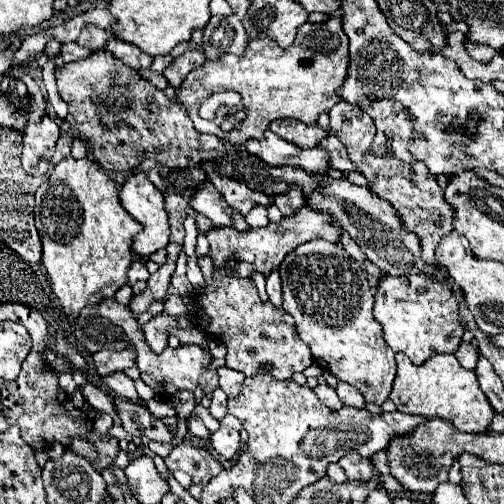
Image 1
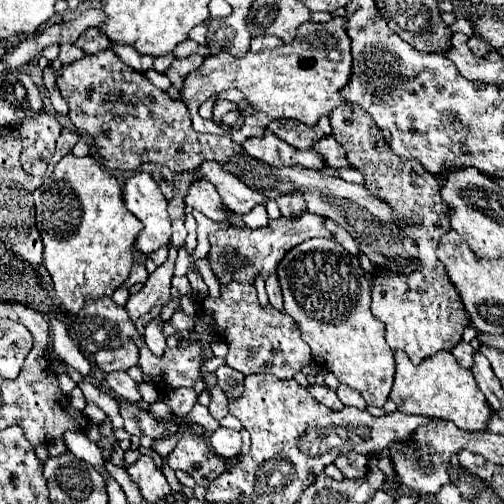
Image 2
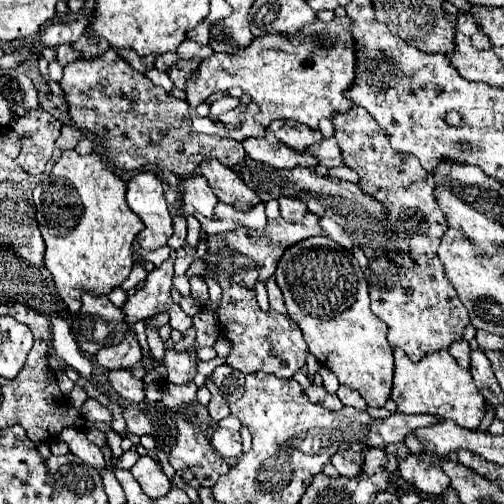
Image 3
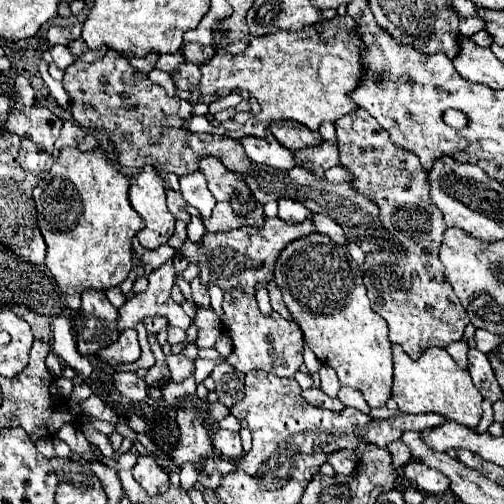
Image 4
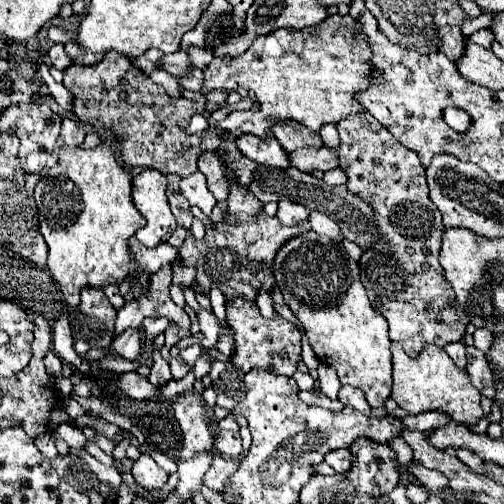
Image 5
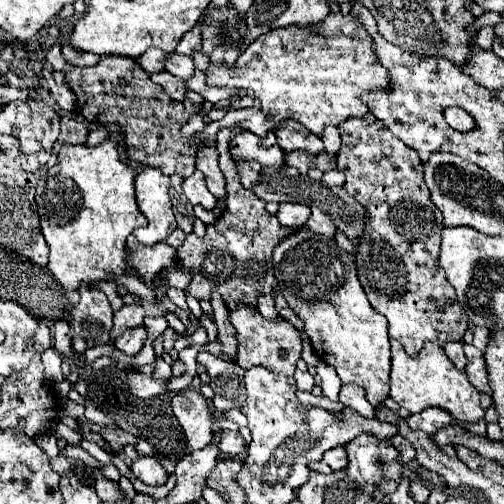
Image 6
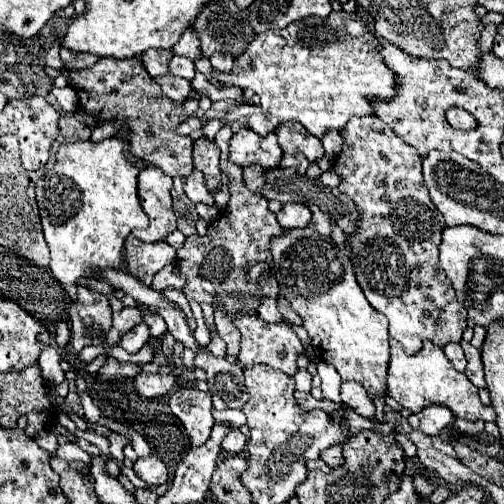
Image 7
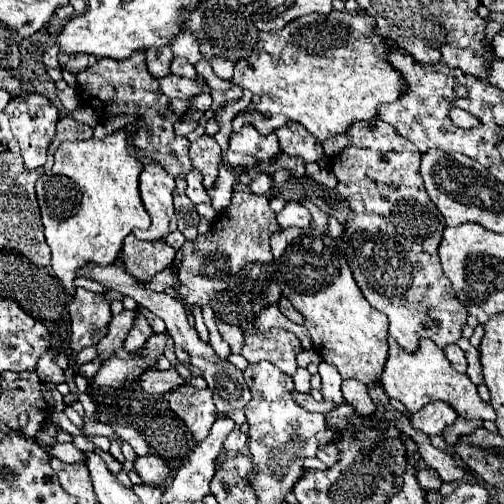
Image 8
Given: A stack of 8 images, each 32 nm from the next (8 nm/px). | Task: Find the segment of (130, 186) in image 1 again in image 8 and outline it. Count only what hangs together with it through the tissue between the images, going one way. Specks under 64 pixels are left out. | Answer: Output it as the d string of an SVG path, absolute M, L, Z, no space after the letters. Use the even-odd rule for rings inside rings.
M146 164L140 174L140 198L148 210L152 224L148 230L134 230L138 240L160 240L176 230L176 214L172 204L174 176L170 176L160 164Z

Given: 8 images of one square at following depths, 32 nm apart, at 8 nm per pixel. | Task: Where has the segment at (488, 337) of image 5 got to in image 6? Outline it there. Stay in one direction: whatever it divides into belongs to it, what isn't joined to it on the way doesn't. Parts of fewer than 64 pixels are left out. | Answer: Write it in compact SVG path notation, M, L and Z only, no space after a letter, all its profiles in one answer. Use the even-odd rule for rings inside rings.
M474 328L474 342L472 342L472 344L474 344L476 348L486 350L488 340L490 340L490 332L488 332L488 328Z

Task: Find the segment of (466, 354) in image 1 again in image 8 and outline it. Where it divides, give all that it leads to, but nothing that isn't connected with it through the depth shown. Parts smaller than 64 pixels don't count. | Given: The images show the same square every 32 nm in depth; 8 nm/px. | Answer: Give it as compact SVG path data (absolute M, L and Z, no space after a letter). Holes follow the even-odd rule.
M448 344L444 348L444 354L446 358L452 362L452 366L458 370L458 372L466 372L466 358L464 358L464 352L460 350L458 344Z

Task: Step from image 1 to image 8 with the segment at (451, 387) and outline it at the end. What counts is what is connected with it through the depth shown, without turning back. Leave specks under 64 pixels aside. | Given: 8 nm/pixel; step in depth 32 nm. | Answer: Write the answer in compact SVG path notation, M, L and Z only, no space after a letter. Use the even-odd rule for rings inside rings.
M388 338L388 344L390 344L390 354L388 354L384 374L382 374L382 386L384 386L384 392L390 398L396 398L398 402L402 402L408 412L418 412L426 404L442 400L450 404L460 418L466 418L466 420L472 420L472 418L494 420L496 418L494 408L480 400L478 390L472 384L472 380L466 374L456 372L450 360L444 356L442 348L438 348L432 340L428 338L420 340L420 348L414 354L406 354L392 338Z

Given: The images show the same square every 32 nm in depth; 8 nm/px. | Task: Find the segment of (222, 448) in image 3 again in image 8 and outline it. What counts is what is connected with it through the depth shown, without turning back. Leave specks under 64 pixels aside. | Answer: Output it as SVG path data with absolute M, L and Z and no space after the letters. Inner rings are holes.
M232 430L232 432L228 434L228 438L224 440L224 448L230 450L230 452L238 452L238 450L242 450L242 448L246 446L246 442L248 442L248 436L246 436L244 432Z

